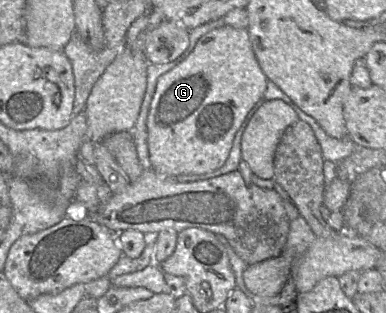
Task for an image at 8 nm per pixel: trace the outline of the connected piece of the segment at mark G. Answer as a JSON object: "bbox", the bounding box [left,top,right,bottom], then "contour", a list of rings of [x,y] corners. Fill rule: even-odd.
{"bbox":[146,25,267,177],"contour":[[[224,25],[203,35],[187,58],[157,80],[146,120],[151,168],[159,174],[177,177],[205,174],[222,167],[235,134],[249,111],[263,98],[267,81],[252,49],[247,29]]]}

